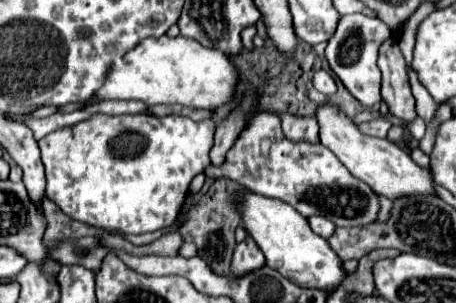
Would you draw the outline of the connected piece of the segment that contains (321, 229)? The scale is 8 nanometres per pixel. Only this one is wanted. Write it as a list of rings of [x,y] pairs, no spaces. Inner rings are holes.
[[[318,215],[318,217],[308,217],[308,223],[310,223],[310,229],[312,229],[316,235],[324,237],[324,239],[328,239],[328,237],[332,235],[332,231],[336,229],[332,221],[328,221],[326,217],[320,217],[320,215]]]

